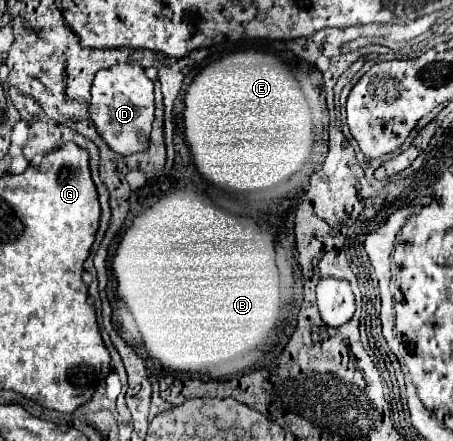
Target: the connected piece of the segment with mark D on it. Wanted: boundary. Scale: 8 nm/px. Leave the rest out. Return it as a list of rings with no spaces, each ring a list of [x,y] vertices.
[[[115,64],[111,68],[99,70],[91,88],[89,114],[111,150],[123,156],[143,152],[149,146],[153,112],[153,82],[139,64]]]

